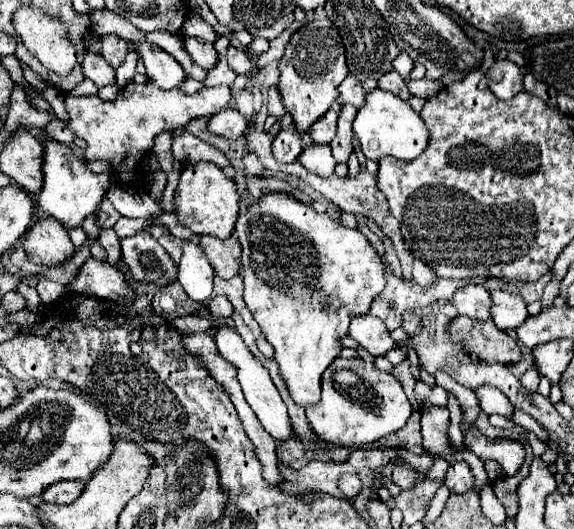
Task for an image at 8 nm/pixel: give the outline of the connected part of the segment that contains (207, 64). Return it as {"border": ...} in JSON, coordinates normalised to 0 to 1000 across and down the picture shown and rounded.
{"border":[[[321,70],[321,85],[324,85],[334,115],[341,115],[341,123],[348,123],[352,130],[362,134],[380,119],[380,100],[369,81],[352,78],[352,74],[338,74],[338,70]]]}

